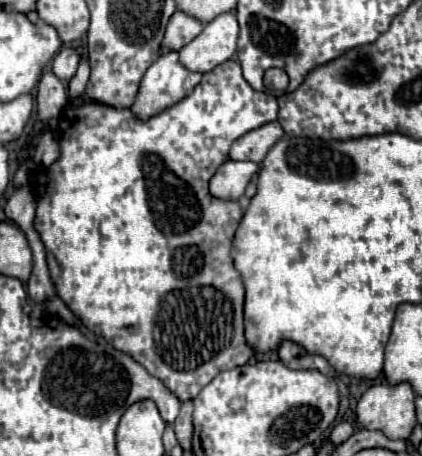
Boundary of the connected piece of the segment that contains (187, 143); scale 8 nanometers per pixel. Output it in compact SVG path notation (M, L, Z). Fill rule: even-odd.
M82 58L76 76L68 84L68 98L70 100L64 108L64 114L66 114L64 120L68 120L70 124L66 126L66 122L64 122L60 126L60 158L52 166L48 166L48 170L42 168L42 170L34 172L30 178L30 188L32 188L36 202L38 202L36 230L46 246L50 276L52 276L52 282L54 282L56 292L62 298L62 302L80 318L80 322L86 328L90 328L94 334L102 336L106 342L110 342L114 348L122 350L124 354L130 354L154 378L162 380L164 386L172 394L176 394L176 398L180 402L188 402L188 400L194 400L200 394L200 390L216 374L230 370L230 368L244 366L256 354L248 346L246 336L244 336L244 318L242 318L244 284L242 284L242 278L236 272L234 260L230 256L232 240L234 240L234 234L242 222L244 210L238 200L214 198L208 190L208 184L210 184L210 178L214 176L214 172L218 170L218 166L222 166L228 160L228 152L230 152L236 138L240 138L246 132L256 130L268 122L274 122L278 118L278 102L272 94L252 90L250 84L242 78L240 64L236 60L226 60L220 66L216 66L212 72L206 72L202 82L196 86L196 90L190 96L186 96L178 104L150 116L148 120L142 120L138 116L134 116L134 112L130 108L114 108L104 102L90 100L86 96L86 84L88 84L88 76L90 76L86 66L90 66L90 64L88 64L88 60Z

